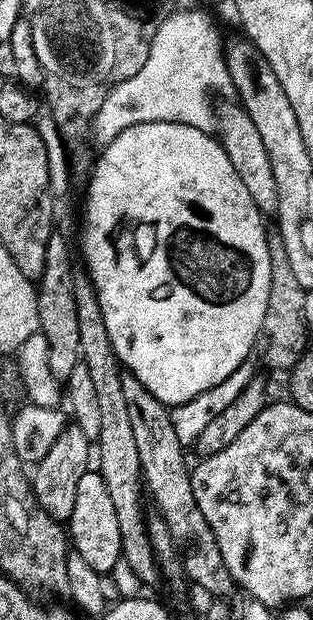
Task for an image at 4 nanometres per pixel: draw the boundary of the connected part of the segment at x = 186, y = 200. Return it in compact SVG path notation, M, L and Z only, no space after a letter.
M144 122L119 132L119 136L104 143L103 149L105 151L101 155L96 155L93 172L84 191L85 223L81 226L81 254L85 257L83 265L95 284L99 308L103 308L103 320L107 323L107 336L111 336L117 361L128 373L137 377L139 384L143 384L151 396L170 408L181 406L199 396L199 392L207 392L207 388L215 388L215 384L227 380L227 376L231 376L239 364L250 361L254 353L259 328L267 312L267 296L271 292L271 256L265 235L266 219L255 200L251 200L243 180L239 180L231 160L227 160L227 152L212 133L178 122Z

